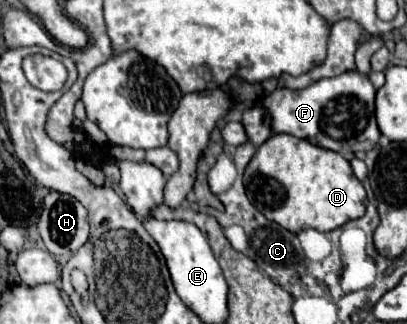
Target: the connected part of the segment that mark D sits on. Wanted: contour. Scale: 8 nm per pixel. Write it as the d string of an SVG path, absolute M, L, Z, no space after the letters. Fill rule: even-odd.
M271 135L271 139L267 139L257 149L251 163L247 165L243 183L245 183L251 203L257 209L261 209L263 213L267 213L267 217L271 217L275 223L289 229L291 233L299 233L303 229L317 229L317 231L325 233L325 231L333 231L333 229L341 227L347 221L353 221L353 219L359 219L365 215L367 195L365 195L361 181L353 175L349 161L335 151L321 149L321 147L311 145L309 141L297 139L293 135Z

